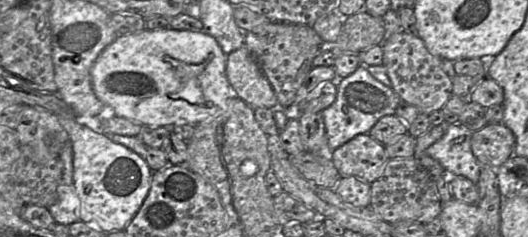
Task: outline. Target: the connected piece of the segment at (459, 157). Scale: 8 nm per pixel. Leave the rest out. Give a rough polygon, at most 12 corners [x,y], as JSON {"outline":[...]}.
{"outline":[[448,124],[425,153],[451,176],[478,183],[481,165],[471,149],[473,131]]}

